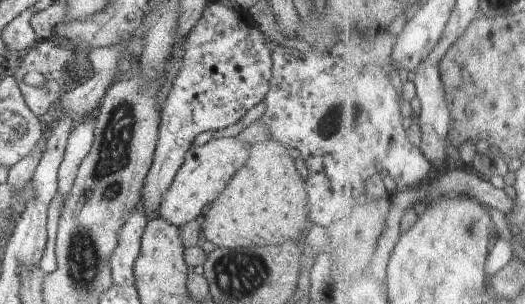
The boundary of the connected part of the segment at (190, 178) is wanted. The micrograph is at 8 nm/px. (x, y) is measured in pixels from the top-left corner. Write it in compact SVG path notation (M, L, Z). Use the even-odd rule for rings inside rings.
M236 137L211 138L202 146L192 145L171 186L163 195L159 215L178 227L200 218L204 205L212 203L225 190L232 176L247 164L250 148L251 145Z

